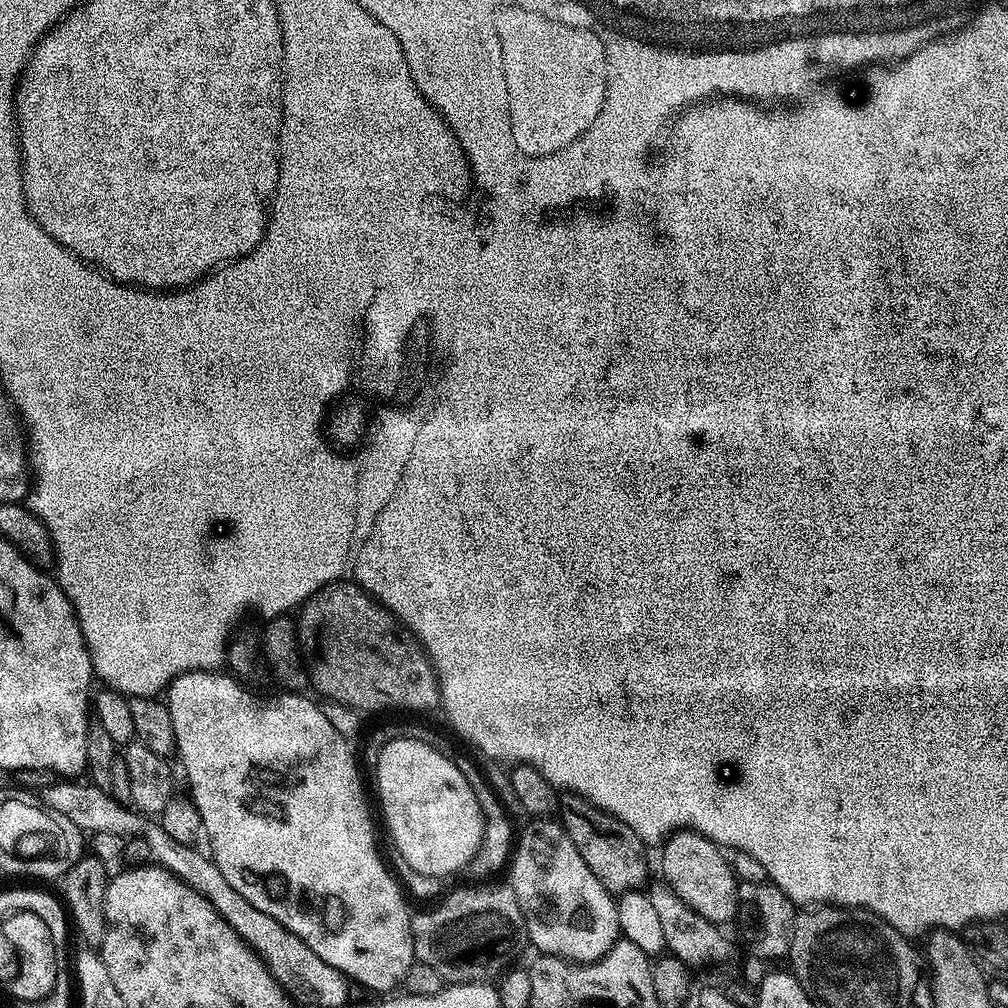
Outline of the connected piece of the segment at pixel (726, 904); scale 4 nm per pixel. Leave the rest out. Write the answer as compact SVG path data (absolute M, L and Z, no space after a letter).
M677 830L667 840L663 841L660 850L660 868L664 871L662 879L664 883L672 887L674 894L678 894L678 898L682 898L682 902L686 902L686 906L690 906L690 910L702 914L702 918L706 918L710 923L717 926L724 926L724 923L731 916L733 919L737 915L738 888L736 892L736 887L738 887L738 881L736 873L732 871L729 857L721 851L715 842L706 839L701 832Z

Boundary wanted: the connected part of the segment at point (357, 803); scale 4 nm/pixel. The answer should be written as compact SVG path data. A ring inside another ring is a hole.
M223 671L215 672L184 672L175 676L166 689L166 703L173 720L176 735L175 751L180 754L184 763L184 772L188 775L188 788L192 791L191 803L196 805L200 815L203 835L208 835L208 844L212 860L218 866L222 878L246 898L262 914L270 914L286 930L298 934L322 962L334 966L349 981L357 980L364 988L373 988L376 994L388 994L392 987L399 985L404 979L406 970L414 962L412 954L412 918L408 912L408 904L404 901L405 893L398 883L397 877L388 873L386 865L380 861L380 852L376 849L376 836L372 833L372 816L368 813L368 804L364 801L364 788L360 785L360 772L356 769L356 760L352 757L353 745L330 726L330 721L323 714L319 703L307 700L304 694L283 694L273 700L259 700L251 696L243 688L239 679L231 675L223 676Z

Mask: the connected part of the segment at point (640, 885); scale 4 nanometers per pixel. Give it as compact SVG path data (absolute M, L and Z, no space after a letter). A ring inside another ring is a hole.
M564 790L559 793L559 797L559 823L570 842L574 842L578 854L582 854L582 862L590 866L590 874L594 874L604 889L613 894L643 889L649 879L648 860L644 857L646 845L640 841L638 834L634 834L626 822L602 808L596 808L578 792Z

